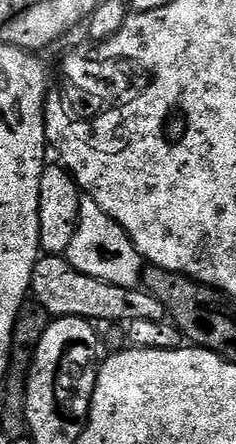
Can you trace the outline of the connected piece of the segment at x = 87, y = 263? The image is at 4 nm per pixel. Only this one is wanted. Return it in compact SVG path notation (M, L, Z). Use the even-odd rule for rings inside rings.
M84 198L79 205L79 228L65 256L81 273L101 283L135 289L140 286L145 260L133 241L117 221L113 221L92 199Z

